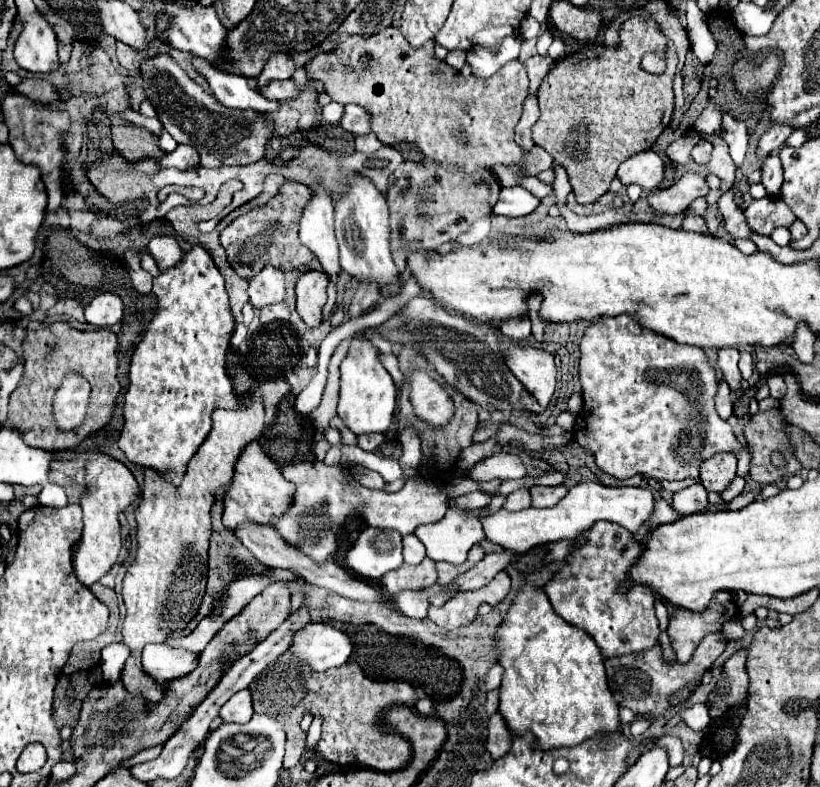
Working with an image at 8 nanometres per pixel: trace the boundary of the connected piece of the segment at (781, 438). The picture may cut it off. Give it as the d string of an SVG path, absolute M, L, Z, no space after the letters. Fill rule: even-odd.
M778 409L760 411L758 415L754 415L754 417L746 423L744 435L746 435L746 441L748 441L750 449L752 449L750 477L752 477L754 481L762 483L762 485L768 485L768 481L770 481L770 483L782 481L784 477L794 475L794 473L798 473L798 471L802 469L800 461L798 461L796 455L794 455L794 447L792 447L792 443L790 443L790 435L786 433L784 425L786 425L786 419L782 417L782 413L780 413ZM772 451L782 451L782 453L784 453L784 457L786 457L786 467L784 467L784 469L776 469L776 467L772 465L772 461L770 461L770 453L772 453Z

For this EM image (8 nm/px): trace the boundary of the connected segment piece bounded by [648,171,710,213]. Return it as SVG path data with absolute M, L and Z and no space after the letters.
M684 173L672 187L658 189L648 195L648 203L658 213L682 213L698 197L706 197L710 191L706 177L700 173Z

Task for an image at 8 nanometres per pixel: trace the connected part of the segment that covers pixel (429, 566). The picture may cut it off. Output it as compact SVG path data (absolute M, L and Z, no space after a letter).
M428 557L420 565L402 565L396 571L386 573L380 579L380 585L386 587L386 591L394 597L400 591L422 591L436 583L436 563L428 561Z

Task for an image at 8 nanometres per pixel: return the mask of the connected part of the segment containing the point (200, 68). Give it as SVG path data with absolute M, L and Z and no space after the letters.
M192 57L192 65L206 79L214 97L226 107L270 113L270 111L276 111L280 105L278 101L270 101L262 97L242 75L226 73L224 69L218 69L218 65L210 65L210 61L202 57Z

